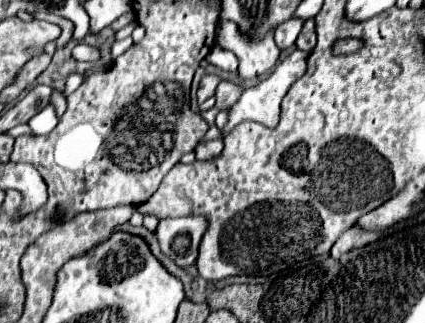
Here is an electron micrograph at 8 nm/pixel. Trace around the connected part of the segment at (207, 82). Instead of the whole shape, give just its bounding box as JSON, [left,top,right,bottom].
[197,75,221,103]

